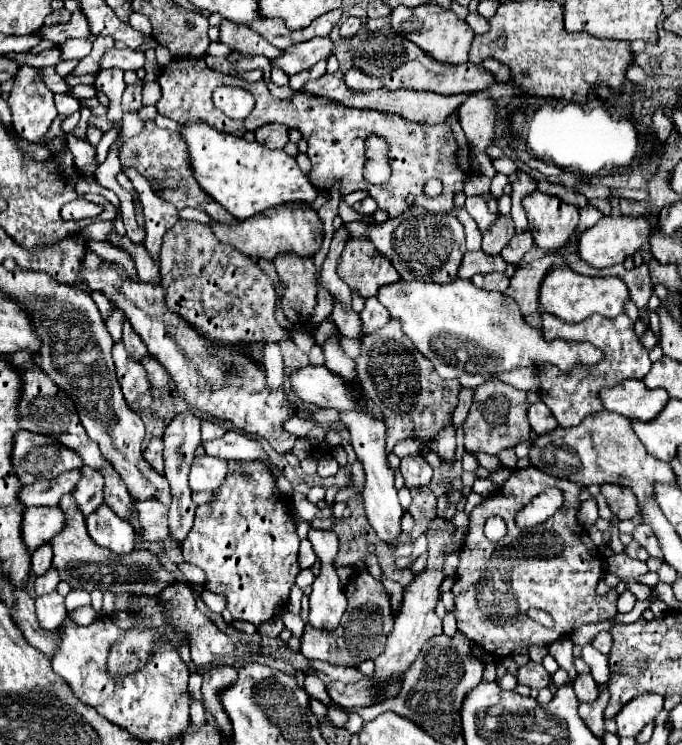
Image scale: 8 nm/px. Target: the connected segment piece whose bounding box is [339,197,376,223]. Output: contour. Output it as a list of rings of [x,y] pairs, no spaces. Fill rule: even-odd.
[[[343,197],[340,199],[339,204],[339,216],[341,217],[344,223],[353,222],[353,221],[365,221],[367,223],[376,223],[373,218],[369,215],[361,215],[357,213],[352,207],[348,206]]]

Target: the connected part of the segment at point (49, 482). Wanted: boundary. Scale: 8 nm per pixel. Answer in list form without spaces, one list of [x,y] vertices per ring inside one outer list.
[[[81,467],[65,471],[51,479],[37,479],[37,483],[25,485],[21,489],[21,501],[25,507],[31,505],[57,505],[65,493],[73,493],[81,481]]]

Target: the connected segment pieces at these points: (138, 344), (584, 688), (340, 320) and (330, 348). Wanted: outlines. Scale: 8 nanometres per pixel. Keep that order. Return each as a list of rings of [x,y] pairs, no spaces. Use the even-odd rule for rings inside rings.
[[[129,321],[123,323],[123,343],[125,343],[125,349],[129,351],[129,355],[137,361],[143,361],[145,357],[151,357],[145,343],[141,341],[141,337],[135,333],[135,329],[131,327]]]
[[[577,675],[573,689],[581,703],[593,703],[597,699],[597,683],[591,675]]]
[[[337,303],[331,313],[333,323],[339,327],[339,331],[349,339],[361,339],[361,317],[353,311],[343,311],[343,307]]]
[[[327,339],[323,345],[323,353],[325,353],[325,367],[329,367],[333,373],[357,383],[357,377],[353,371],[353,359],[343,355],[343,351],[337,345],[337,339]]]

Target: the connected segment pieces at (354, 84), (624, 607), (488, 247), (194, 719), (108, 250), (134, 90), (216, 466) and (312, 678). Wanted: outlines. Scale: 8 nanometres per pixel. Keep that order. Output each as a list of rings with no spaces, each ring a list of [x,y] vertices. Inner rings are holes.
[[[351,67],[345,73],[345,83],[351,91],[369,91],[369,89],[381,89],[383,83],[379,77],[375,75],[367,75],[363,73],[359,67]]]
[[[625,591],[619,595],[619,603],[617,603],[617,609],[619,613],[629,613],[635,605],[635,595],[631,591]]]
[[[497,215],[497,221],[491,225],[489,231],[483,235],[483,249],[489,255],[501,253],[501,249],[509,243],[509,239],[515,235],[515,227],[511,221],[511,215]]]
[[[191,701],[191,723],[195,727],[203,727],[205,725],[205,715],[203,715],[203,705],[199,701]]]
[[[87,241],[87,249],[95,251],[105,263],[117,263],[117,265],[121,265],[123,271],[127,273],[127,277],[131,281],[139,281],[135,263],[131,261],[131,255],[123,247],[111,245],[109,241]]]
[[[137,83],[137,85],[129,85],[123,93],[123,99],[121,99],[121,109],[123,113],[137,113],[141,109],[141,85],[143,83]]]
[[[201,455],[193,459],[193,467],[189,471],[189,487],[191,491],[217,491],[229,475],[229,463],[219,457]]]
[[[307,675],[307,679],[305,679],[305,689],[307,689],[307,693],[313,697],[313,699],[317,699],[317,701],[321,701],[323,705],[333,705],[333,701],[329,699],[329,695],[327,695],[327,691],[325,691],[325,683],[317,677],[317,675]]]

